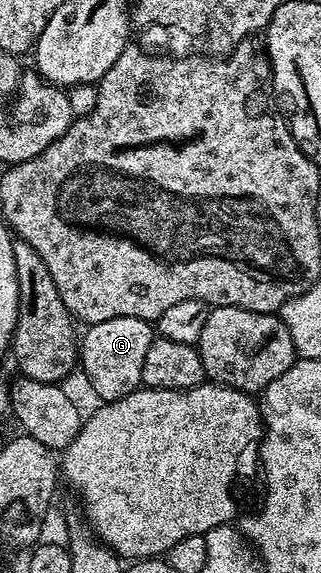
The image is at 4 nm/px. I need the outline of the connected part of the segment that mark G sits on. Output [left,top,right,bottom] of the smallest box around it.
[79,316,154,403]

